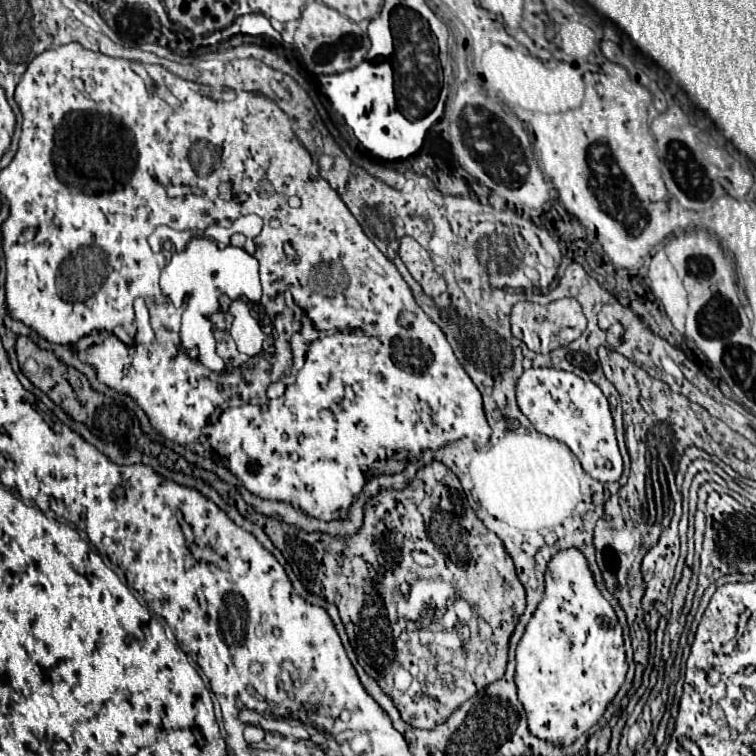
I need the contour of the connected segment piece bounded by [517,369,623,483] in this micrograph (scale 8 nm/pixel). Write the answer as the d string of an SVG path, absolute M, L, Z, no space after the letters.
M527 369L517 381L517 405L539 433L563 441L593 479L611 483L621 477L623 459L615 439L611 409L595 383L561 369Z

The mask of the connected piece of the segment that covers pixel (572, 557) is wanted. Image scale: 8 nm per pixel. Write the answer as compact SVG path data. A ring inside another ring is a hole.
M577 547L557 551L545 569L545 595L539 601L525 635L517 645L517 695L527 711L529 731L539 739L569 745L579 735L589 731L605 713L605 707L613 701L627 675L623 627L609 601L595 585L593 573L585 555Z

